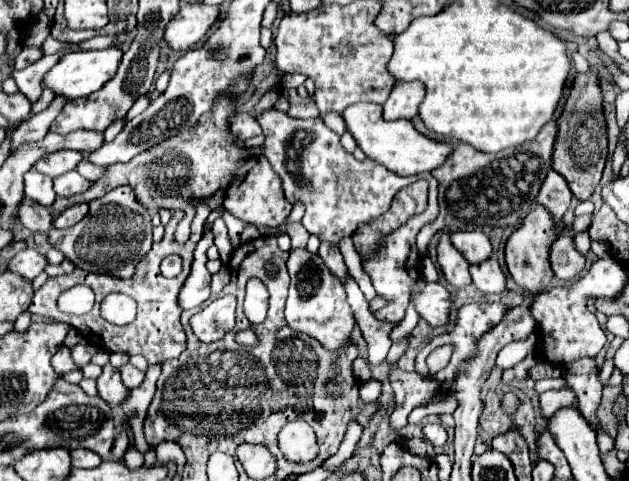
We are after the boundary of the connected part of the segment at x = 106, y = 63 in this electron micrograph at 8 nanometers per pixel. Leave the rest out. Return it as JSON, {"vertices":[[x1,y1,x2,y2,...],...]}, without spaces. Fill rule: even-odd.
{"vertices":[[107,47,107,49,95,49,95,51,77,51,77,53,69,53,63,57,63,61,59,61,43,79,45,87,51,87,57,95,63,93,69,101,71,99,79,99,79,97,87,97,93,91,99,91,113,75,115,69,119,67,119,61,123,57,123,51,119,47]]}

